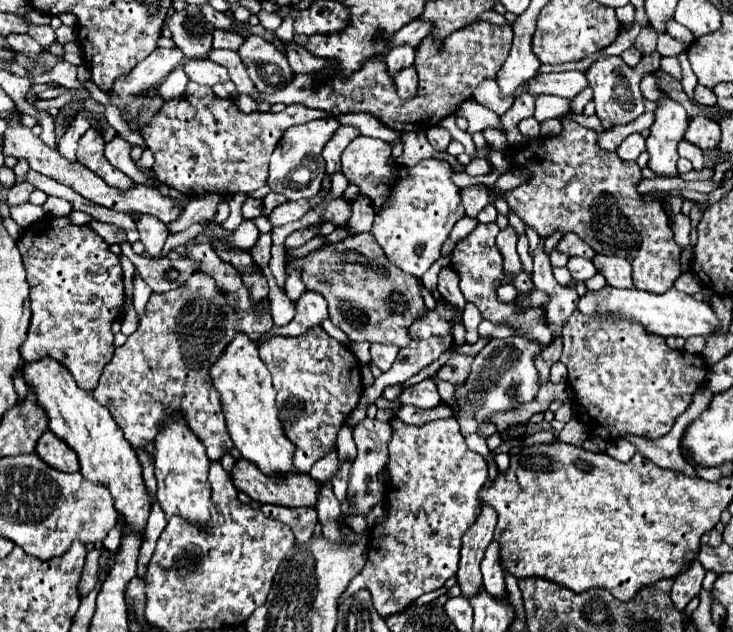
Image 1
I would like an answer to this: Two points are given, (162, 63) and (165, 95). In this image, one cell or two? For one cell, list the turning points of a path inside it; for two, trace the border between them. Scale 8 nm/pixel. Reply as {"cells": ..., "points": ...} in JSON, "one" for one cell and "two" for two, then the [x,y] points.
{"cells":"two","points":[[154,89],[159,84],[161,84],[161,82],[164,82],[164,79],[174,69],[176,69],[176,67],[180,66]]}

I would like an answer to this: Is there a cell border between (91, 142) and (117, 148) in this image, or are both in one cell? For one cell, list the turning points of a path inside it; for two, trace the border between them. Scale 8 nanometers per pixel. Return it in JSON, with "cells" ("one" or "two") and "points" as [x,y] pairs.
{"cells":"two","points":[[105,144],[104,155],[106,156],[106,159],[114,167],[116,167],[116,169],[121,169],[124,173],[127,173],[137,185]]}

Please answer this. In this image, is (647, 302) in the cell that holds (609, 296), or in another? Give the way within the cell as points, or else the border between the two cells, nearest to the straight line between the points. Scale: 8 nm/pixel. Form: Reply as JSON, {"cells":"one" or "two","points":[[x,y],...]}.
{"cells":"one","points":[[628,304]]}

